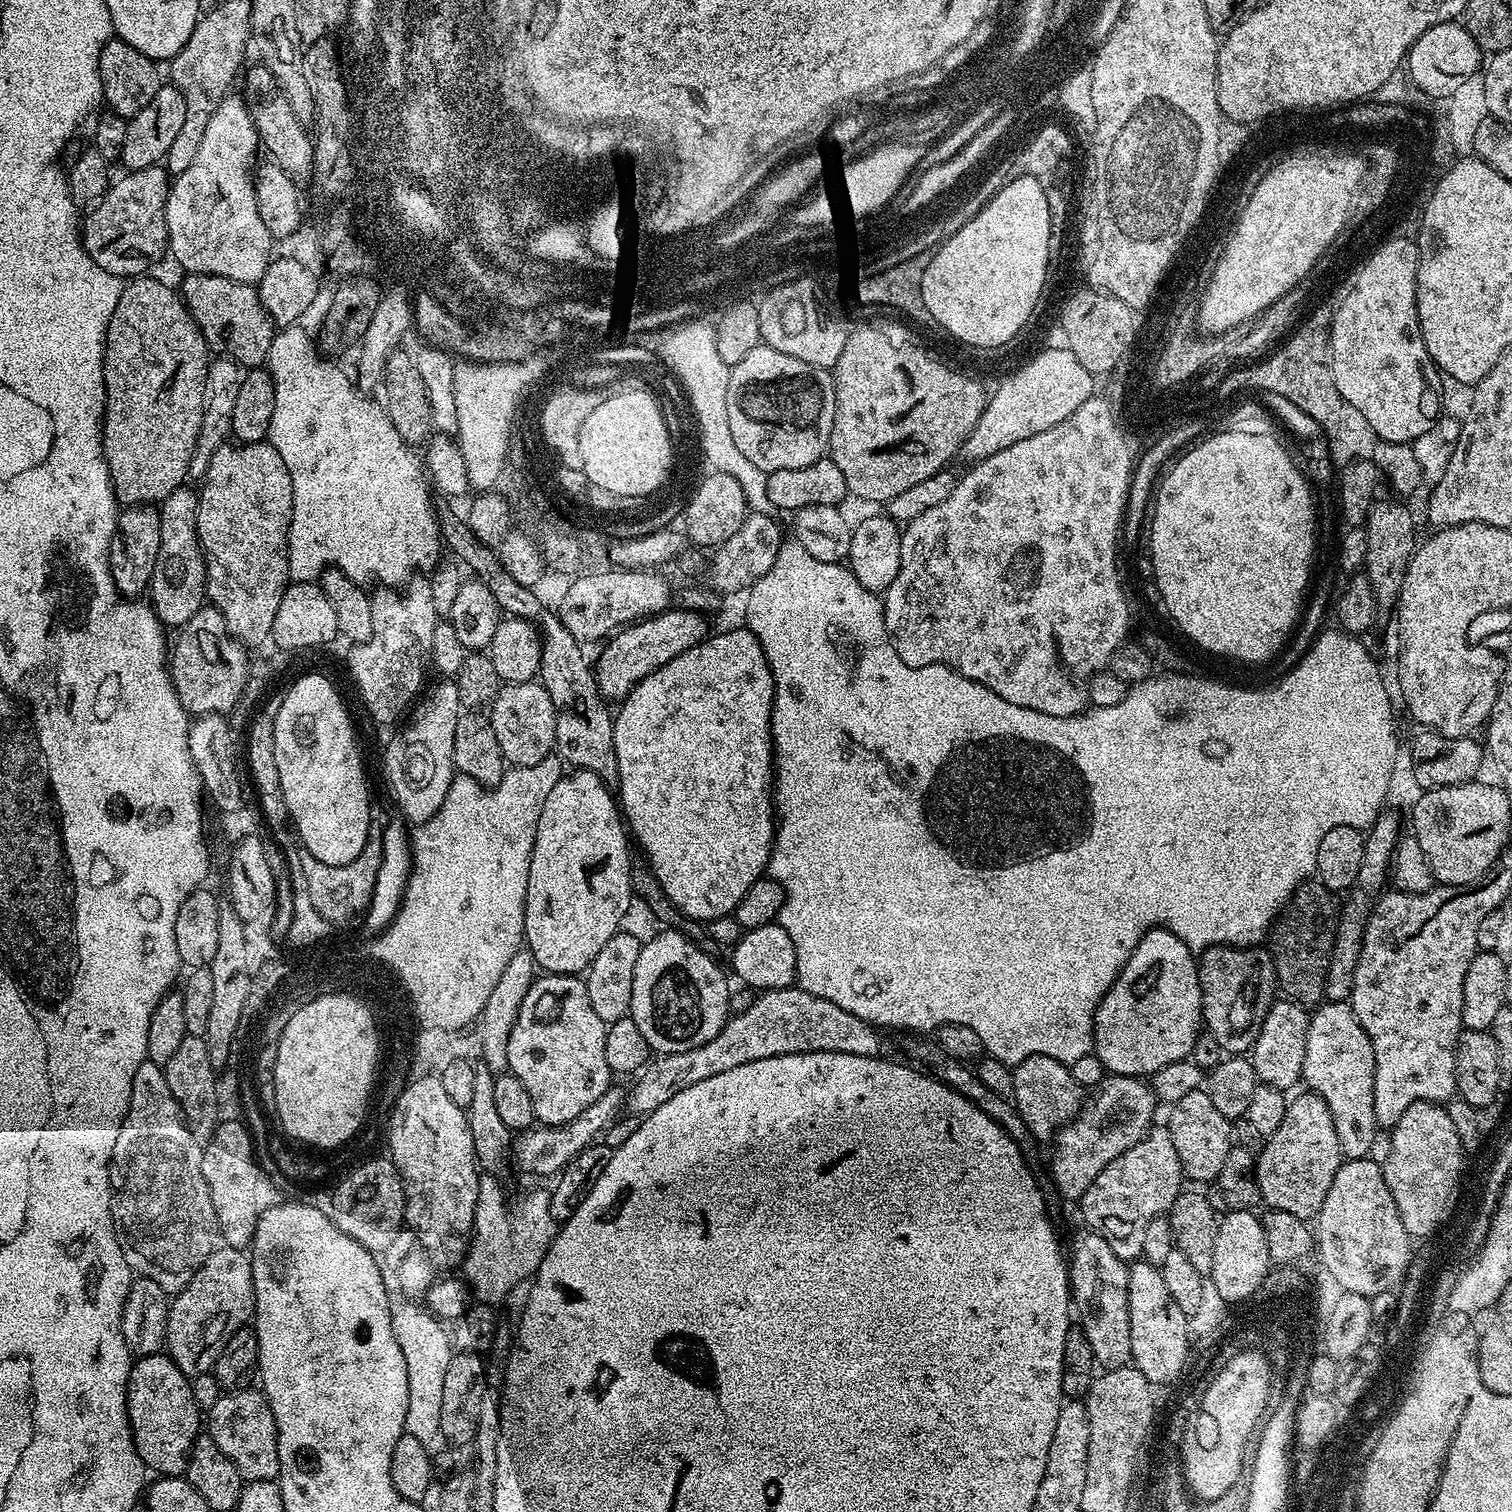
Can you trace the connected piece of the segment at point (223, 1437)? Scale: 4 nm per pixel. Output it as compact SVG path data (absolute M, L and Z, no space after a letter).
M228 1390L220 1396L212 1404L212 1409L206 1412L206 1432L207 1435L214 1438L214 1442L218 1442L218 1446L222 1449L222 1454L226 1454L226 1458L230 1458L230 1462L234 1462L234 1466L238 1466L241 1477L245 1481L250 1480L276 1480L280 1475L280 1459L278 1458L278 1442L276 1441L276 1423L274 1416L268 1405L268 1398L263 1391L256 1392L240 1392L244 1390Z

